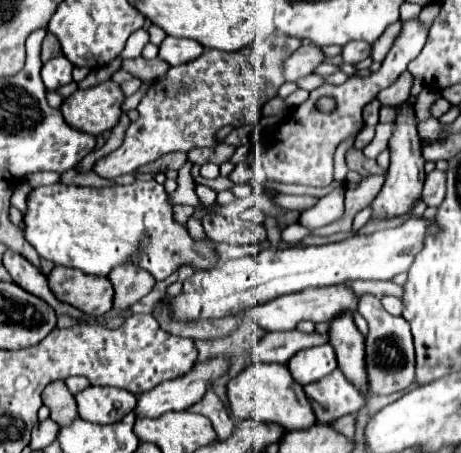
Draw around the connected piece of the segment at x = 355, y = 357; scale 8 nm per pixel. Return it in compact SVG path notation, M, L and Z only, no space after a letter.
M343 312L331 322L331 340L329 344L335 348L339 370L351 380L359 392L367 392L367 372L363 368L363 334L355 328L353 316Z

